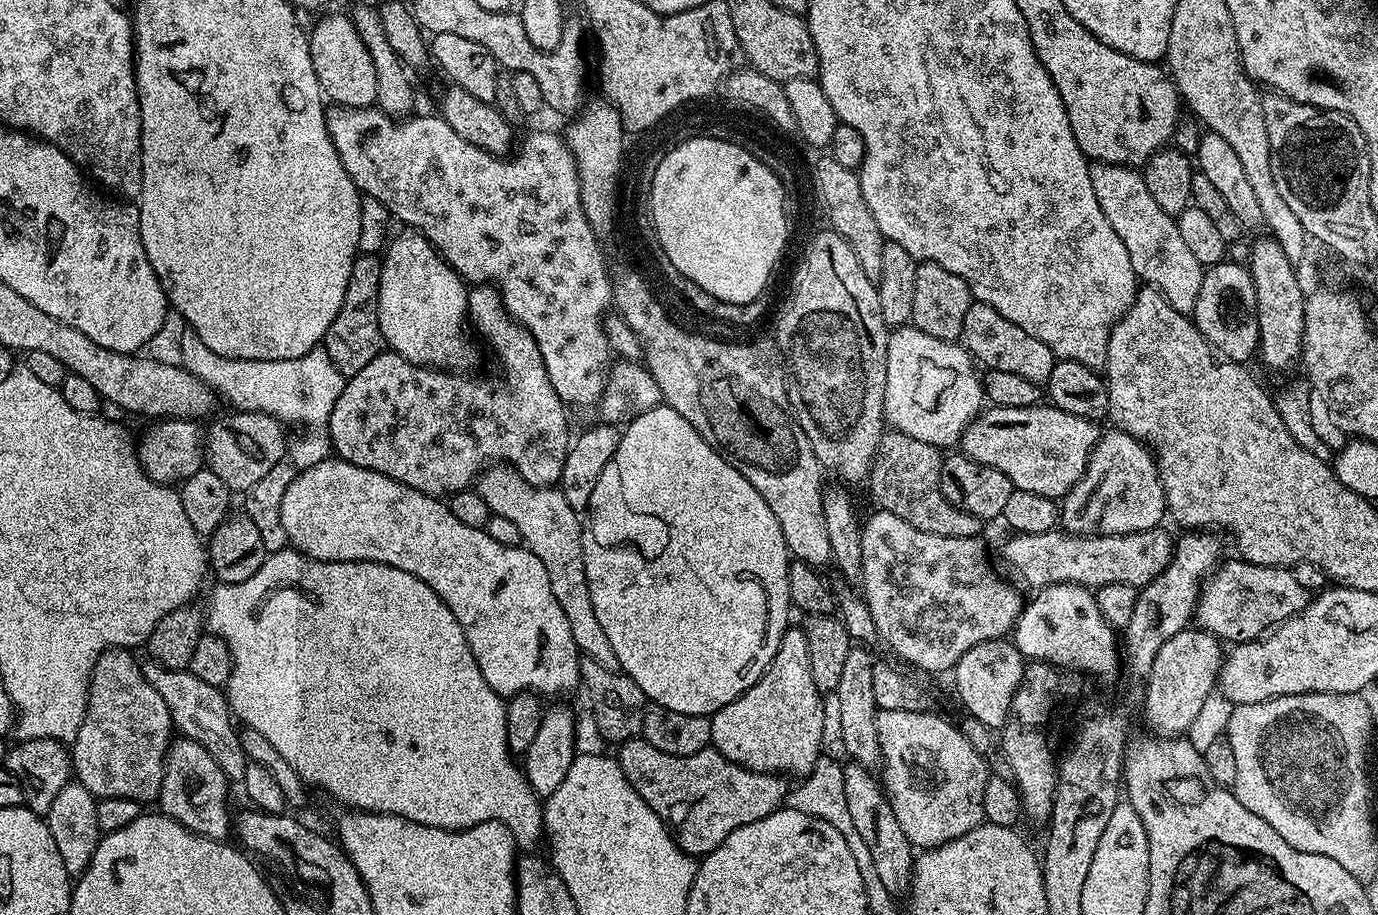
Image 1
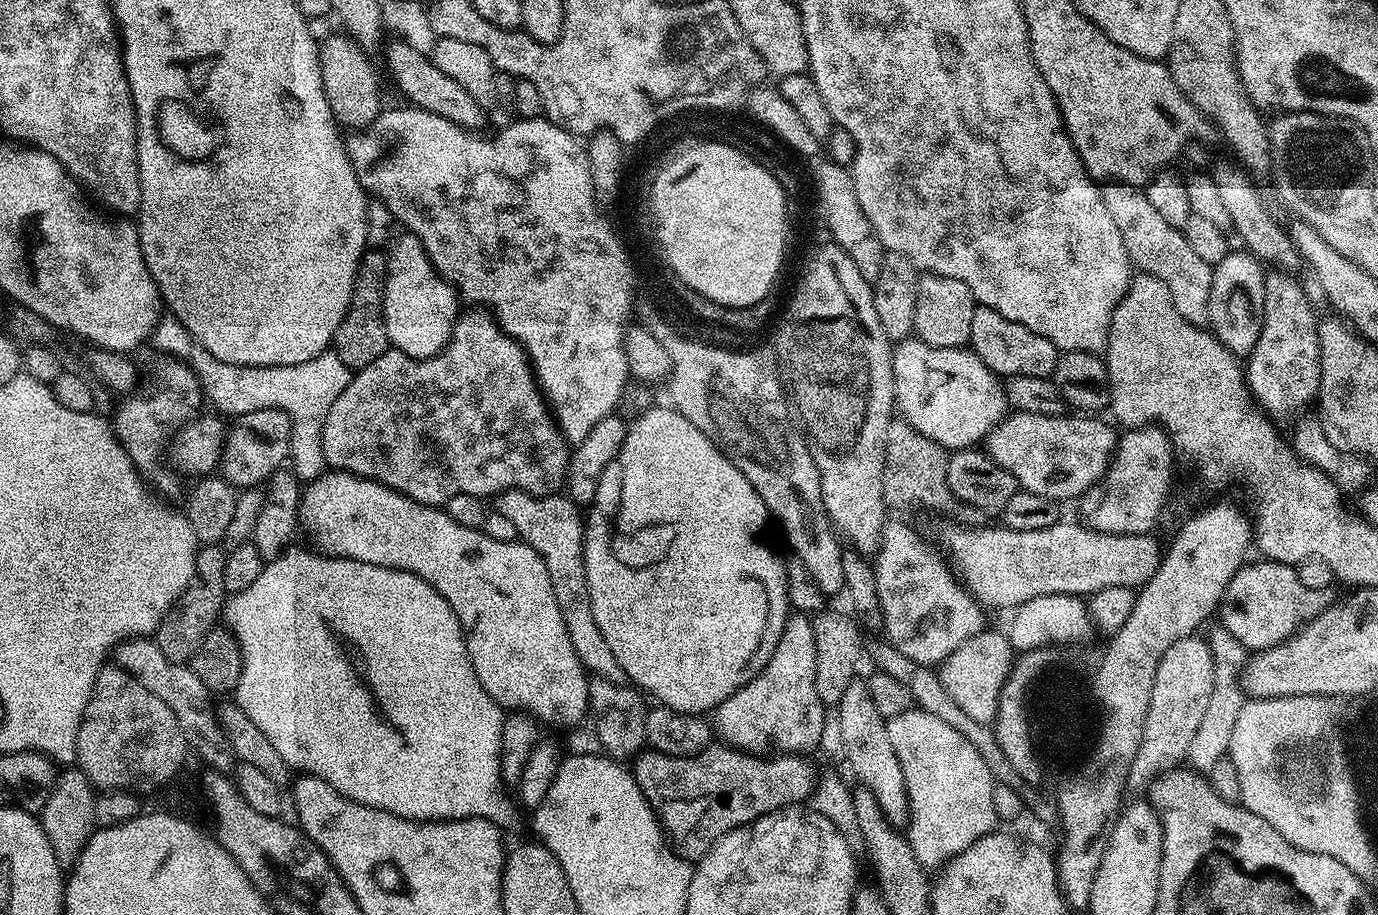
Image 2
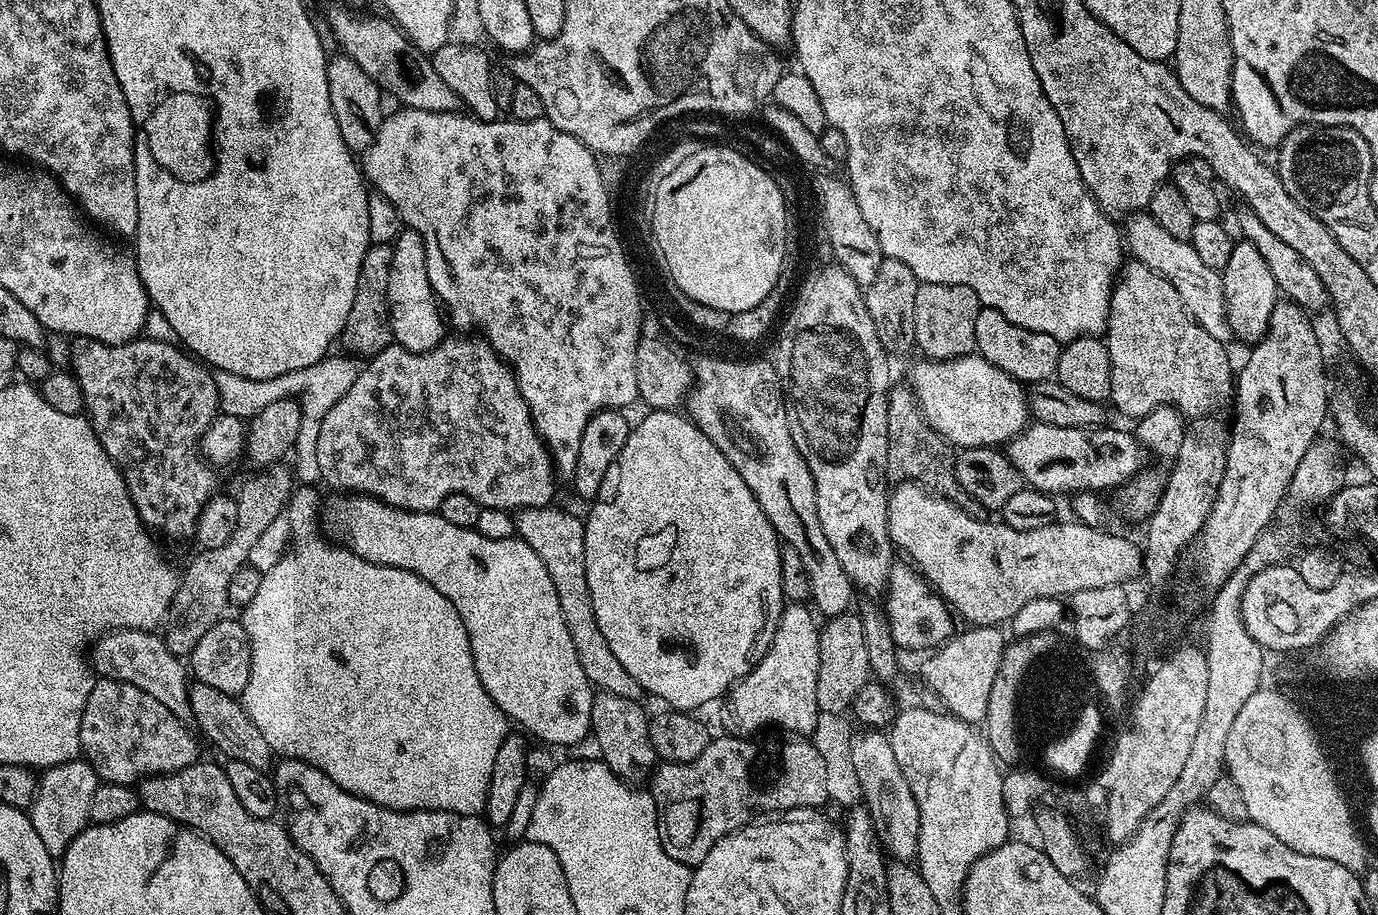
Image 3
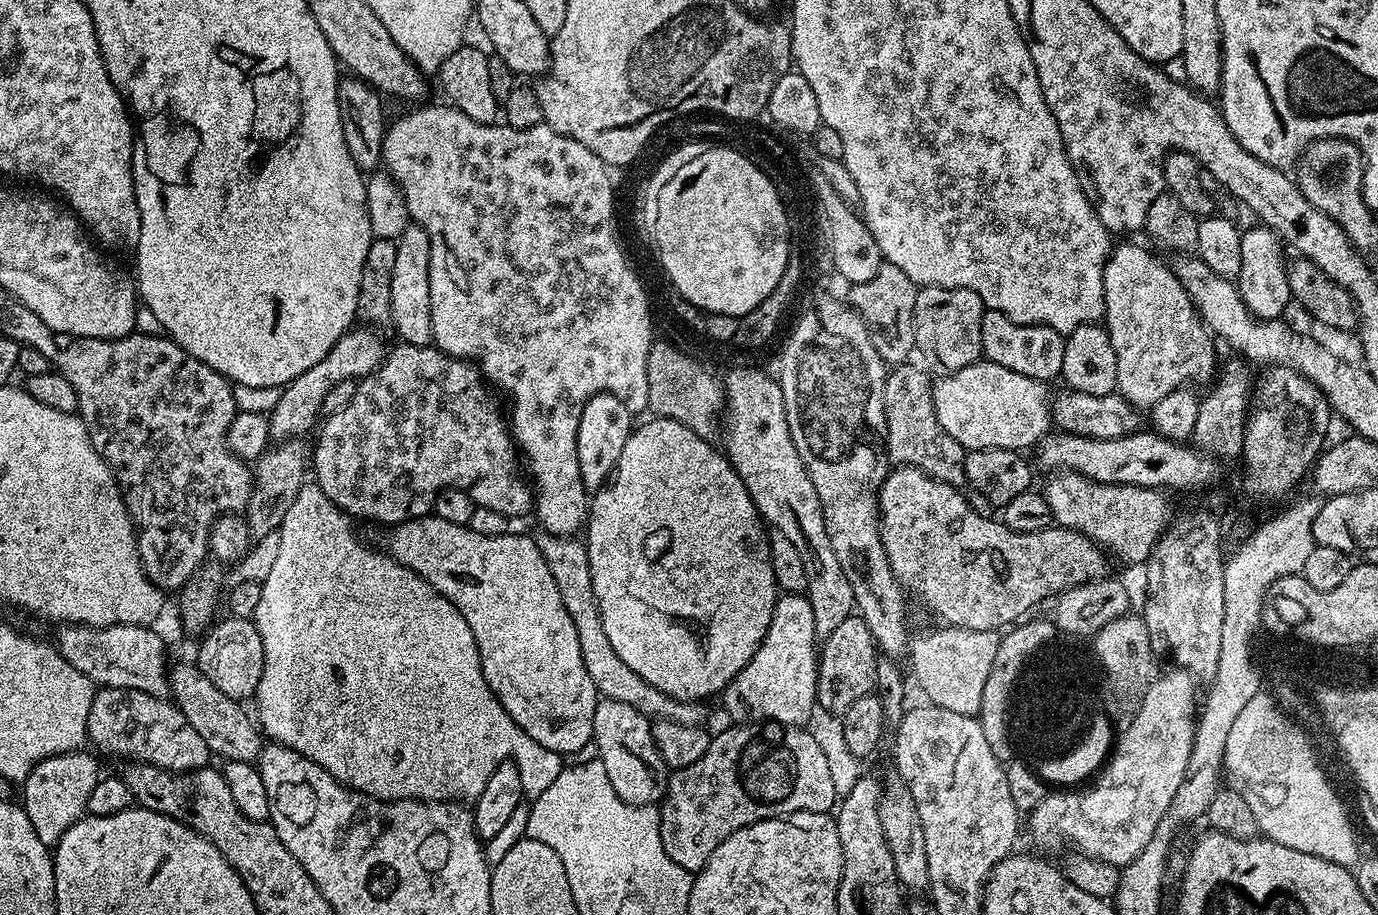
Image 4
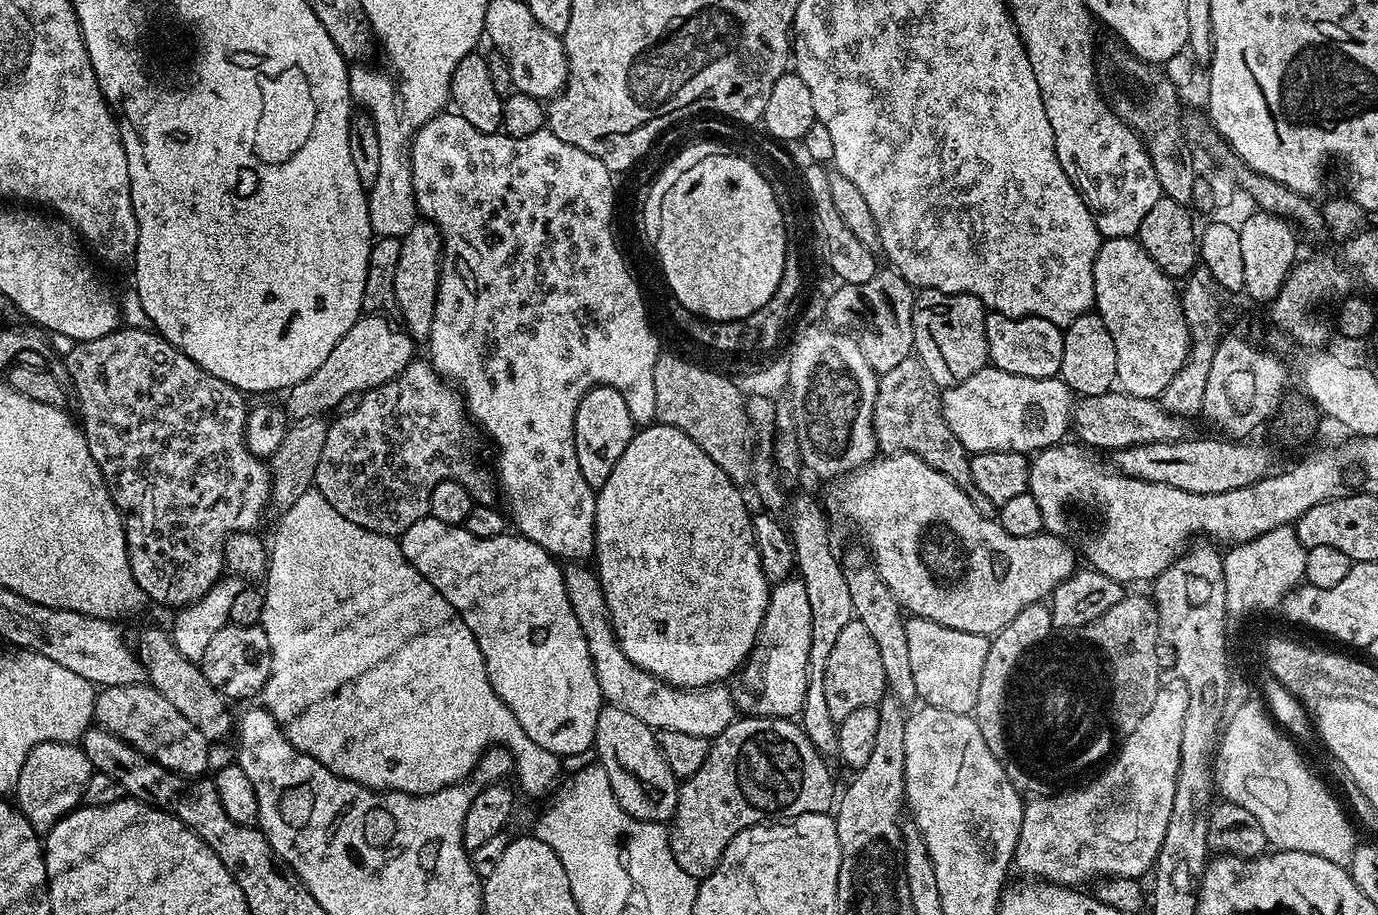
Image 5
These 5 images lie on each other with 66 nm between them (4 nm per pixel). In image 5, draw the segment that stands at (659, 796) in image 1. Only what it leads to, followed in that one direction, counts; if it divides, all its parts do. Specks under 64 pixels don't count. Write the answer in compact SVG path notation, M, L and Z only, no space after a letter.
M751 714L745 715L743 718L733 719L732 723L726 726L726 730L722 730L722 734L718 734L711 741L710 754L706 754L706 762L702 762L701 768L698 769L698 774L687 777L679 785L680 793L676 803L676 815L670 821L670 835L668 838L670 850L674 854L674 862L678 862L678 866L682 866L682 870L686 870L686 874L690 874L699 882L716 869L722 854L726 850L726 846L730 842L730 838L734 838L734 834L738 834L755 824L783 822L792 820L802 814L814 814L815 812L831 813L834 808L834 796L832 800L832 772L828 769L828 764L824 760L827 759L812 745L810 738L806 738L804 729L800 727L795 719L782 716L754 716Z

